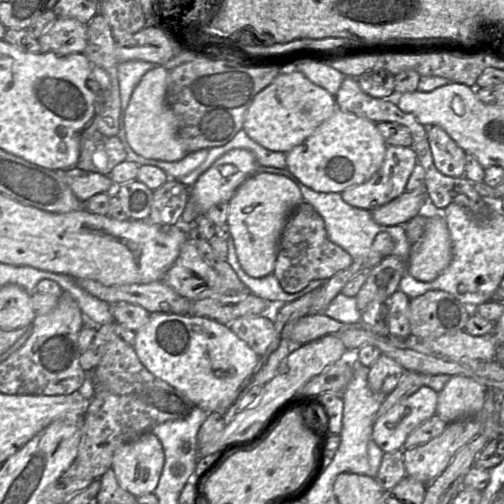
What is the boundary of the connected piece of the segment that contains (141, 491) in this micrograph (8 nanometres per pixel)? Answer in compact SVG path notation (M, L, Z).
M147 432L115 452L111 469L124 490L140 497L154 493L164 463L161 441L153 432Z

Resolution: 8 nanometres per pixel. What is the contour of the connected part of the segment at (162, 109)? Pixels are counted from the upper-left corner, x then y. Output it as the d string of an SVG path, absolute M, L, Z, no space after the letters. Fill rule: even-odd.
M157 65L142 76L125 111L124 126L127 141L135 153L146 159L177 162L188 152L179 134L178 120L167 100L168 73L163 65Z

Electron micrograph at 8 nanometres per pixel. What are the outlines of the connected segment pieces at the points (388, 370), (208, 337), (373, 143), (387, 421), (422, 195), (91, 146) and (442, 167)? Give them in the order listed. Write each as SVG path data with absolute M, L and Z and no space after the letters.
M382 353L369 368L368 385L372 391L388 395L397 387L404 372L396 360Z
M173 313L152 314L150 321L136 332L134 349L149 372L182 392L196 407L208 413L216 411L228 396L237 392L260 359L229 326L205 317Z
M337 109L302 144L286 154L286 165L290 173L312 190L342 193L350 186L368 181L382 166L386 149L375 123Z
M422 386L376 419L372 440L385 453L402 450L407 436L436 414L437 402L438 393Z
M420 186L413 191L405 191L391 202L371 211L374 221L380 225L393 226L407 223L418 214L428 219L442 212L428 202L425 186Z
M96 130L81 139L78 169L109 176L113 168L126 161L127 153L117 136L108 137Z
M427 127L427 138L435 167L444 175L463 177L466 153L441 127Z

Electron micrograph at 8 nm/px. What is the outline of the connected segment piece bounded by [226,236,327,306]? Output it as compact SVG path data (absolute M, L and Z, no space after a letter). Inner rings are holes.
M230 236L226 241L228 244L226 260L235 271L238 278L251 293L273 303L274 306L293 302L305 294L320 288L327 281L313 280L301 291L293 294L287 293L282 289L277 277L273 274L269 274L263 278L252 278L248 276L239 263L233 238Z

